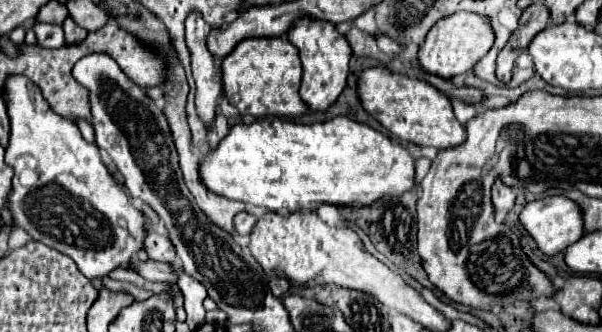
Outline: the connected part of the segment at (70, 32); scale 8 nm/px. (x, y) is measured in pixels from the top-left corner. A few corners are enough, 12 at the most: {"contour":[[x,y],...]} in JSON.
{"contour":[[65,19],[65,41],[75,43],[87,37],[87,31]]}

